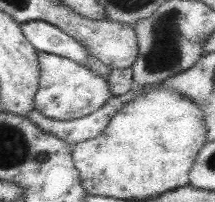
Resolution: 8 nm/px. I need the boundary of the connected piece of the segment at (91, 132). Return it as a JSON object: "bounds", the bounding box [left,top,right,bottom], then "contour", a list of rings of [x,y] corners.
{"bounds":[25,86,147,145],"contour":[[[133,86],[125,94],[116,97],[110,96],[96,111],[72,120],[48,119],[36,110],[28,111],[25,118],[36,124],[36,127],[44,133],[52,134],[54,137],[65,141],[68,145],[72,145],[98,135],[113,113],[116,113],[127,101],[132,100],[138,92],[146,88],[147,86]]]}

